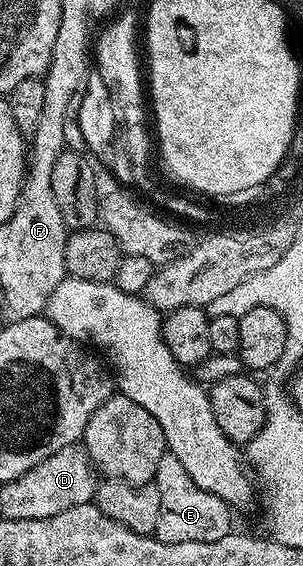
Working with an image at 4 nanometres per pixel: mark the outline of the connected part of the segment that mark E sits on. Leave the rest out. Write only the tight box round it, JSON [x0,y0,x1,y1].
[155,453,234,543]

